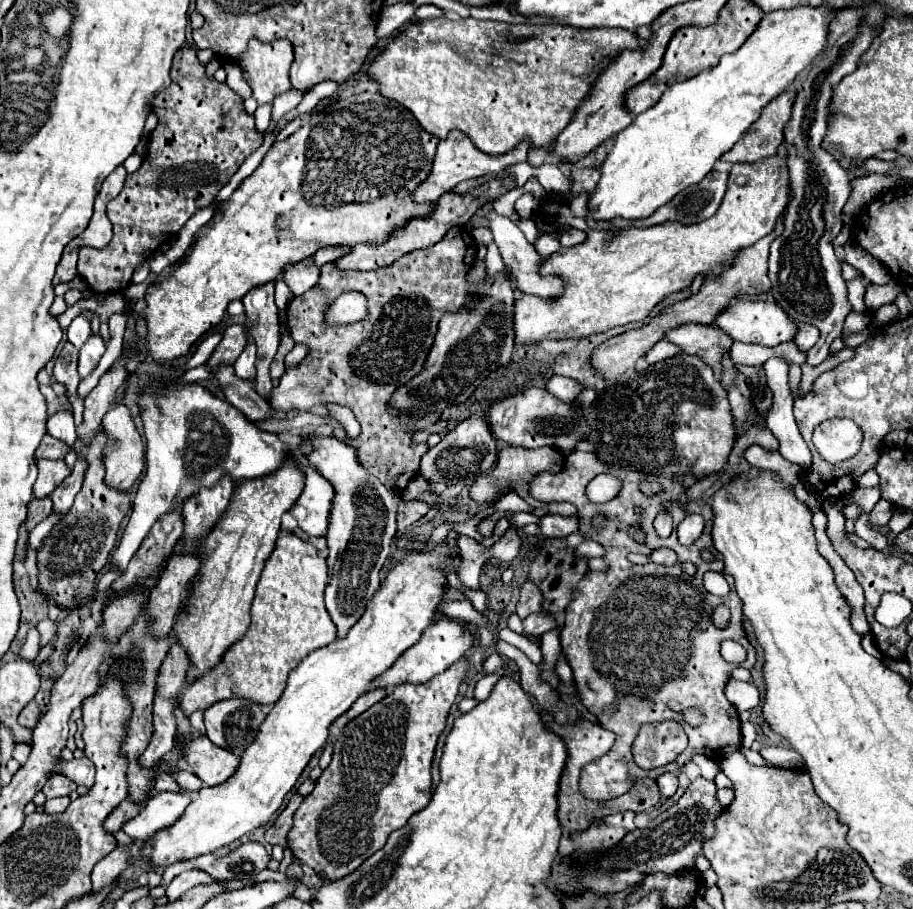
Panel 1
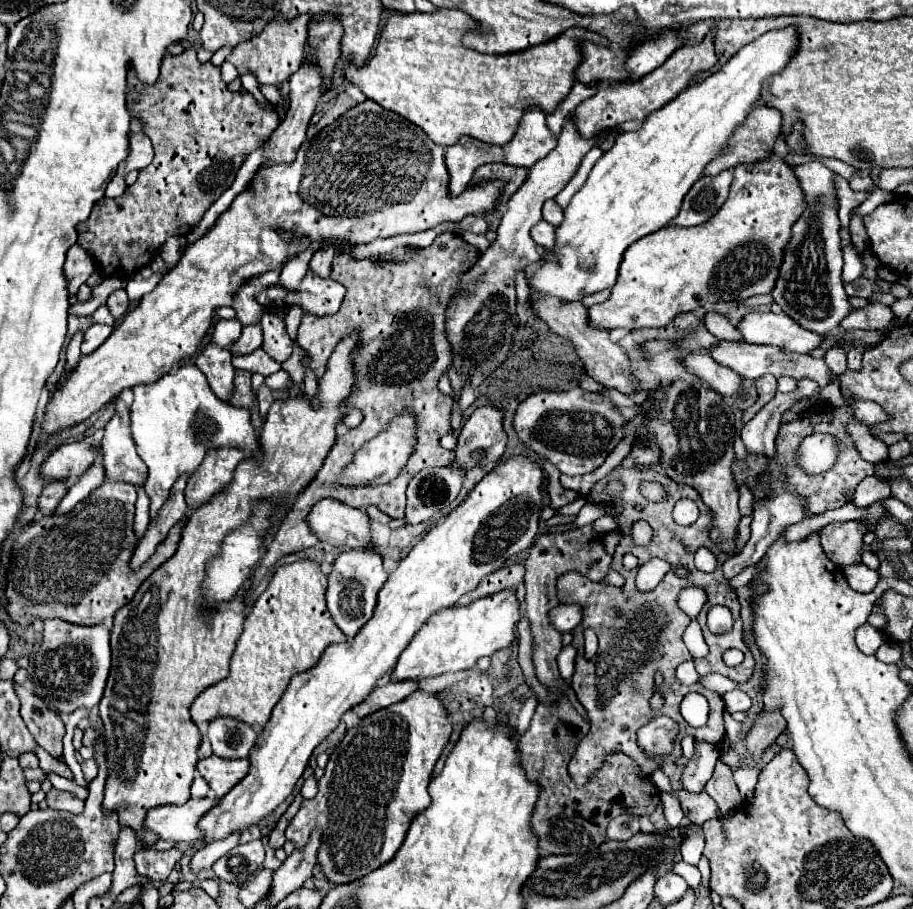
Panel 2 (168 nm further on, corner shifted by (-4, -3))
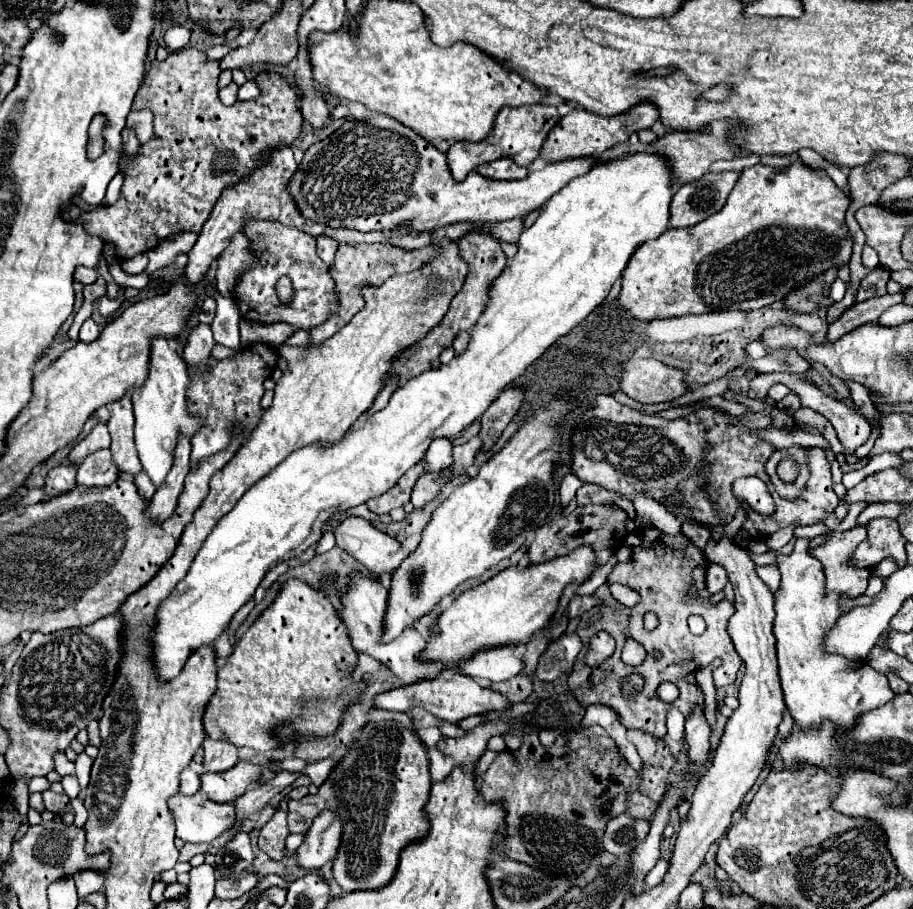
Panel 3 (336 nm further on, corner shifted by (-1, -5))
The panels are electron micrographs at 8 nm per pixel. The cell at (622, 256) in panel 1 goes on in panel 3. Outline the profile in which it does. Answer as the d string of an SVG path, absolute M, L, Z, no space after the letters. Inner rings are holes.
M793 162L783 170L755 164L741 172L725 208L693 228L665 230L659 240L637 248L637 256L623 272L619 304L637 320L675 318L723 310L757 310L789 296L801 284L823 276L829 268L845 266L851 258L853 238L845 224L851 196L835 186L825 170Z

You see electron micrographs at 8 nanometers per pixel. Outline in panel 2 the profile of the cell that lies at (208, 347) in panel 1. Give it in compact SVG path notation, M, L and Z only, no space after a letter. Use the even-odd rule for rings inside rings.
M218 320L214 326L212 344L228 348L240 336L240 330L242 330L242 326L236 320Z

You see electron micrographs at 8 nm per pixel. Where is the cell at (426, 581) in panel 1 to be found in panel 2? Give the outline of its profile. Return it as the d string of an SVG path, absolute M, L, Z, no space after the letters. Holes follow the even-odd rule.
M524 456L508 458L504 464L500 464L490 474L486 474L464 498L464 502L456 506L444 522L436 524L408 552L406 558L400 560L398 568L388 576L386 584L378 592L374 616L360 628L356 638L350 644L330 644L320 656L316 666L292 676L286 692L282 694L280 702L274 706L270 720L266 722L264 730L256 738L254 748L250 750L248 774L224 798L220 798L220 802L214 808L210 808L200 818L198 830L204 834L200 844L206 846L230 834L242 834L244 830L250 830L252 826L256 826L262 818L270 816L292 794L296 782L300 780L300 776L304 774L304 768L308 766L308 760L314 748L338 726L344 712L348 712L352 706L364 702L370 696L378 680L396 666L398 656L406 650L414 634L430 620L430 616L444 608L454 606L458 598L474 590L484 576L502 568L502 564L510 556L532 546L534 536L538 532L538 512L544 506L548 506L542 480L544 480L544 474L538 464L530 462Z

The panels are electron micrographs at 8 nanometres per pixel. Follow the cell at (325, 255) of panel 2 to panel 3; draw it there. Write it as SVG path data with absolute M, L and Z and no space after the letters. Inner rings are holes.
M319 236L317 238L317 256L327 264L331 266L333 264L333 258L335 258L335 252L337 252L337 242L329 236Z

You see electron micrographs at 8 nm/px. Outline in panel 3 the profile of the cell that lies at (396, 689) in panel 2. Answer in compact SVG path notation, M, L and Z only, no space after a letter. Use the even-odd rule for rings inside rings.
M455 674L451 680L445 680L443 676L439 676L437 680L423 680L421 684L411 684L411 686L399 686L395 690L383 692L375 698L375 704L383 710L391 710L391 712L405 712L407 708L413 706L421 706L427 712L431 712L433 716L445 720L445 722L459 722L467 716L475 716L475 714L491 714L491 712L505 712L511 708L511 702L493 690L481 688L473 678Z

